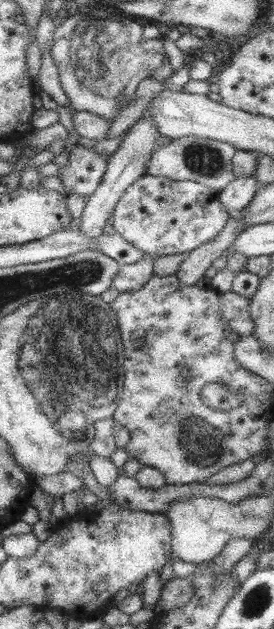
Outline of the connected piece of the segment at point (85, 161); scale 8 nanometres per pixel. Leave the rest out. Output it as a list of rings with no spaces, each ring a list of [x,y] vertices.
[[[75,145],[68,155],[69,163],[58,169],[57,176],[66,192],[72,188],[70,195],[80,195],[88,201],[102,182],[110,157],[82,145]]]

